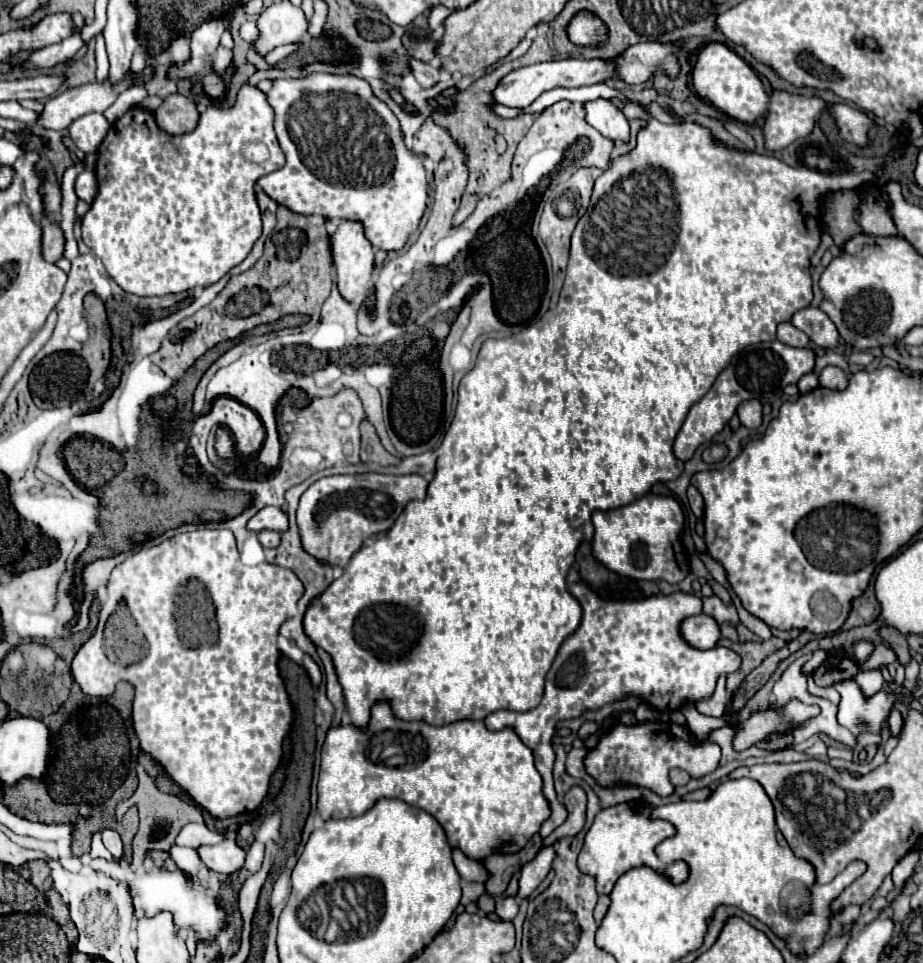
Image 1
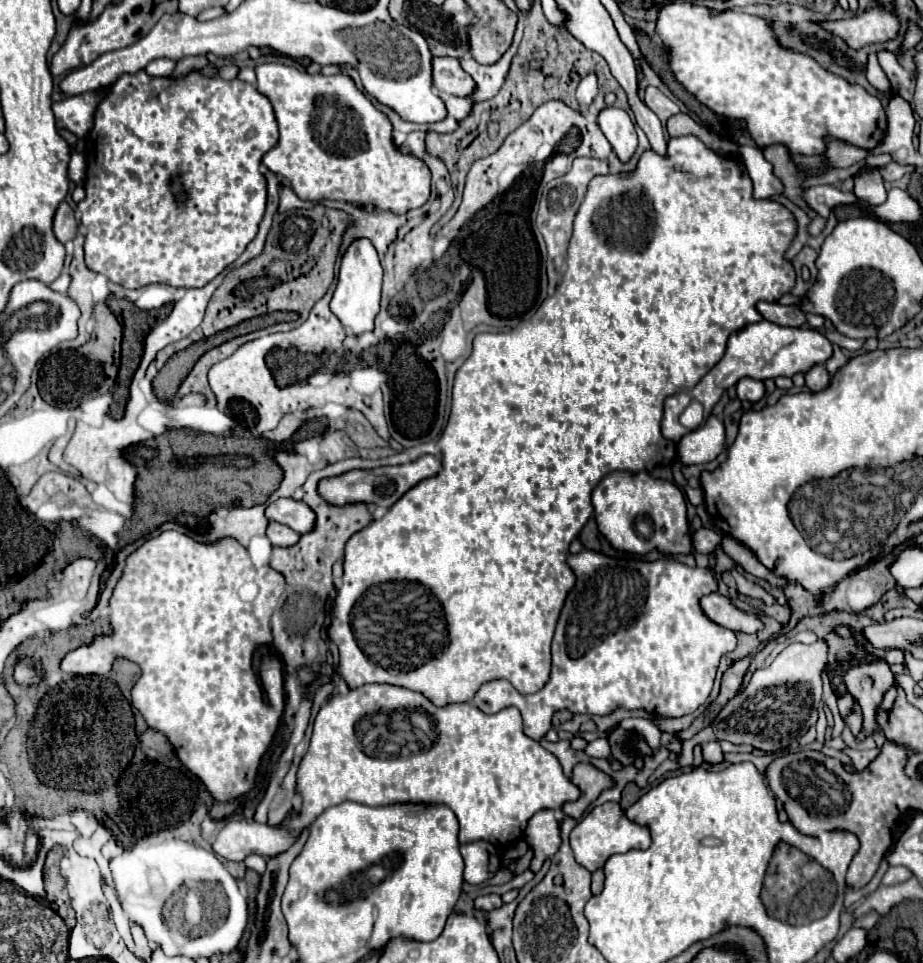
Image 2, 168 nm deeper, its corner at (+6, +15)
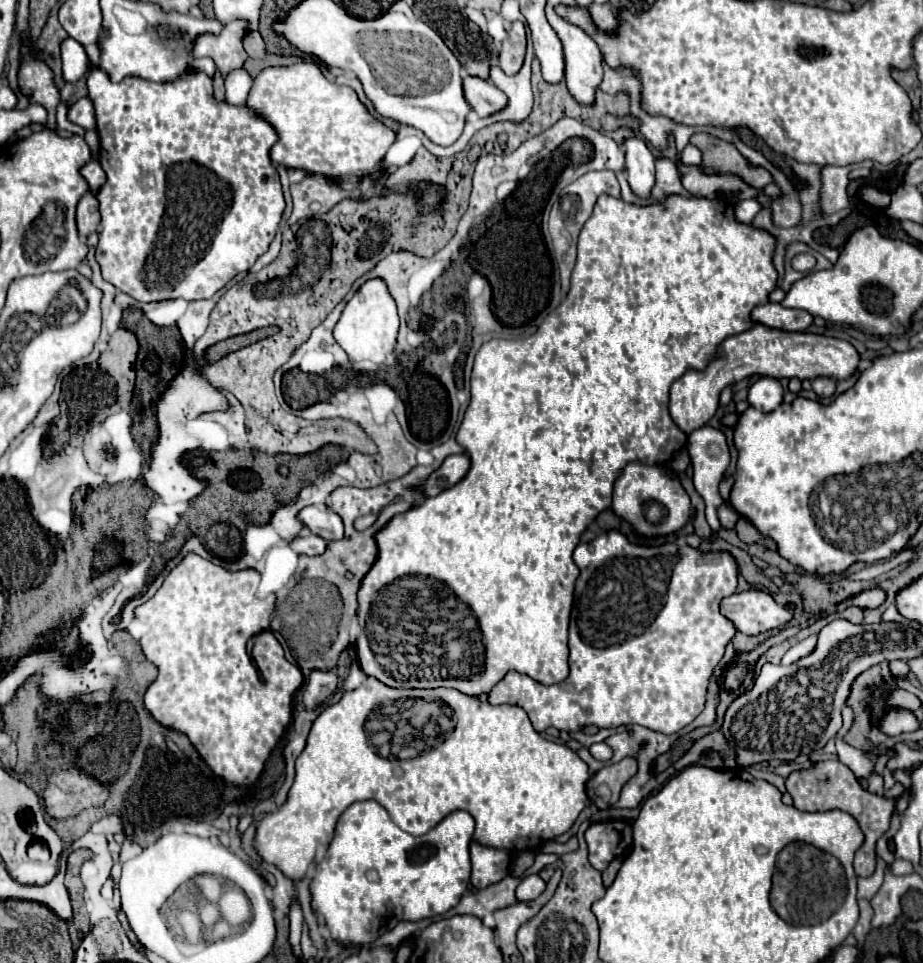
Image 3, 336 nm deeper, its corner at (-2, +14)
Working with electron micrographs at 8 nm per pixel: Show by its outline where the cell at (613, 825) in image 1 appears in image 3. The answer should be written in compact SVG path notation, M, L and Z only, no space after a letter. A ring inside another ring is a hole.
M625 821L593 823L585 833L589 845L589 861L595 869L603 871L607 865L631 849L631 825Z

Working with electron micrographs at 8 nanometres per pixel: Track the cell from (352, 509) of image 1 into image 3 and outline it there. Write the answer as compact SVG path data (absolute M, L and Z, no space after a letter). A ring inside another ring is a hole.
M465 453L447 457L445 463L427 479L423 491L425 491L429 497L435 497L435 495L439 495L441 491L451 489L453 485L457 485L457 483L467 475L469 467L471 467L471 459L469 459Z

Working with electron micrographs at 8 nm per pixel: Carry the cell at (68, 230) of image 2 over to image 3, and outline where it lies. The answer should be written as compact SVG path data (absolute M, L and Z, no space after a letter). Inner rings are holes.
M93 193L83 195L83 199L77 205L77 227L81 237L95 233L99 227L99 201Z

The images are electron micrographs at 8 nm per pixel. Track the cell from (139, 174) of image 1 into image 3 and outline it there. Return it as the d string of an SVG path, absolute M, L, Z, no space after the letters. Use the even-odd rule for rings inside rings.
M95 67L91 71L91 75L87 77L87 85L89 85L89 99L93 101L93 107L95 107L97 133L101 137L99 163L101 163L103 171L107 173L107 183L97 193L97 199L101 203L101 207L99 207L101 233L99 233L99 245L97 245L95 257L101 265L103 279L141 303L155 303L155 301L167 301L167 299L185 299L185 301L211 299L235 275L249 271L253 267L253 263L257 261L257 257L269 249L269 243L273 241L273 237L277 233L277 227L279 227L279 221L281 221L281 215L285 209L285 201L283 201L283 193L281 193L279 173L269 159L269 149L277 141L275 129L267 121L255 117L253 111L243 105L231 107L227 103L215 101L211 79L203 71L189 73L173 83L153 83L153 81L139 79L139 77L127 77L121 83L113 83L99 67Z

